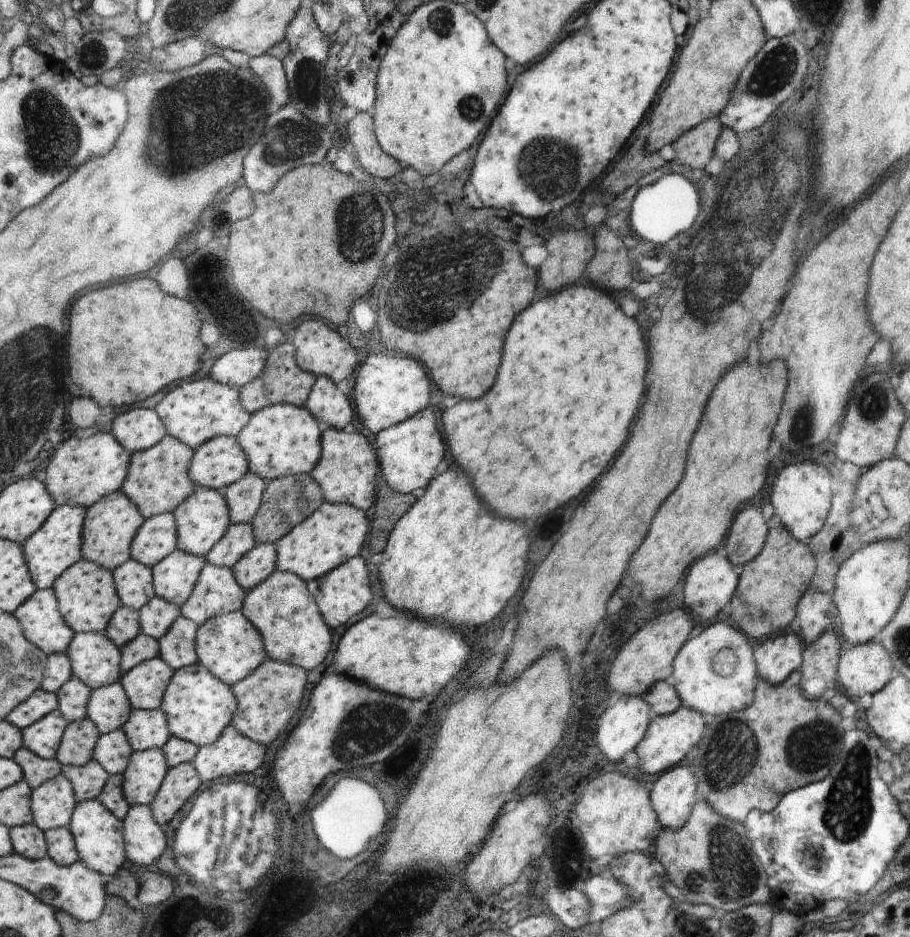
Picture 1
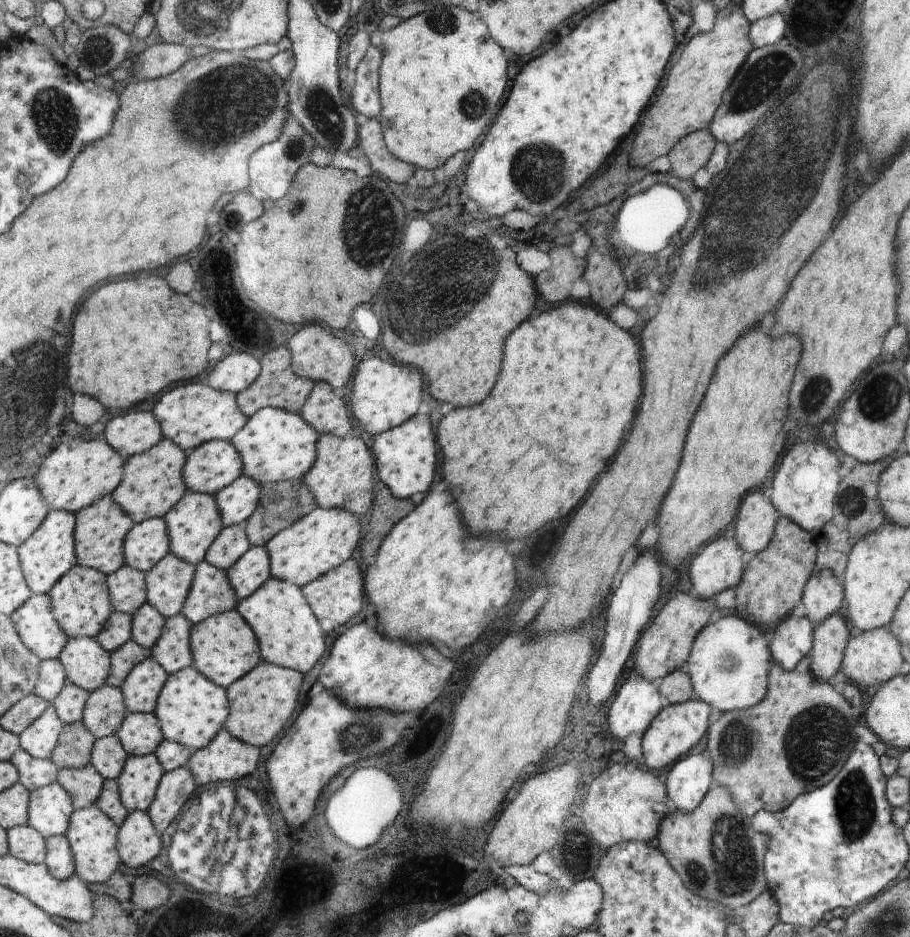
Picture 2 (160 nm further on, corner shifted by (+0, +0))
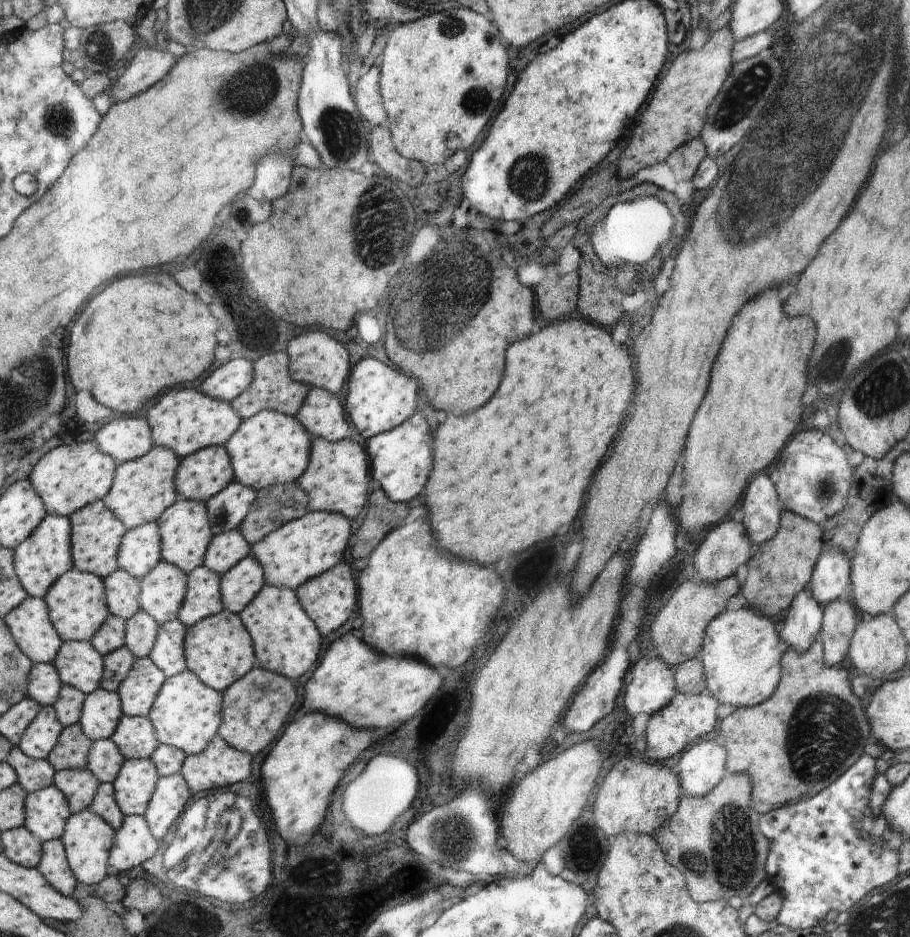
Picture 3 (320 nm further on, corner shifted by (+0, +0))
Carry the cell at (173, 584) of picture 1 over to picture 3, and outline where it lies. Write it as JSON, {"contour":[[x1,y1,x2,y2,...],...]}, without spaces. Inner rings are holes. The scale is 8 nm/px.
{"contour":[[162,561,156,569,142,579,144,610,164,624,180,616,187,591,187,575,174,564]]}

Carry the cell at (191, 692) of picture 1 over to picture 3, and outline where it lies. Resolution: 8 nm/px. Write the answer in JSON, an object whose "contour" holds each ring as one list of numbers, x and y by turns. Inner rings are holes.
{"contour":[[186,670,174,677,167,676,149,717,157,727,161,742,195,755,204,752,221,726,224,712,224,694,206,686,194,674]]}

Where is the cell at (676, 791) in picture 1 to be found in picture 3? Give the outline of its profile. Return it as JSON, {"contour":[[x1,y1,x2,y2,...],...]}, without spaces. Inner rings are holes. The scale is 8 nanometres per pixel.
{"contour":[[704,740,694,743,675,762,684,796,702,796,720,784,727,770,727,752,722,740]]}

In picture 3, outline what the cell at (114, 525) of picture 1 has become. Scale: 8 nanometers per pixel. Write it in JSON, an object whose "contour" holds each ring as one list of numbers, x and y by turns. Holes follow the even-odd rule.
{"contour":[[104,499,74,513,71,521,73,522,73,555,76,569,97,574,105,579,121,568,119,559,121,546,130,528,113,510,110,510]]}

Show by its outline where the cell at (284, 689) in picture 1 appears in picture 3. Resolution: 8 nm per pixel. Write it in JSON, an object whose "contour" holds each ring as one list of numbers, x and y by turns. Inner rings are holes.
{"contour":[[254,666,250,674,246,673,238,681,234,681,224,692,224,712,222,713,221,726,216,736,225,739,236,750,258,754,266,746,272,744,282,730,294,702,296,702,296,689,294,680,279,675,278,673,264,670]]}

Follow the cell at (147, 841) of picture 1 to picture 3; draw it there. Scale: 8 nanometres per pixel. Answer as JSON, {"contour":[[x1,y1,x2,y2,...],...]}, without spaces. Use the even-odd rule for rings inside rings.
{"contour":[[128,815,125,818,125,825,118,831,118,842,114,845,112,856,110,857,110,866,113,872,117,874,129,873,130,870,143,866,146,861,156,856,161,849,161,841,153,833,153,827,149,820,142,815]]}

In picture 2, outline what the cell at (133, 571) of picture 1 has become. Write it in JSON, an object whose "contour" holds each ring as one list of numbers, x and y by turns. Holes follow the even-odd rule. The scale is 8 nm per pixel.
{"contour":[[126,563,117,573,109,575,113,603,118,611,135,614,149,602,147,573]]}

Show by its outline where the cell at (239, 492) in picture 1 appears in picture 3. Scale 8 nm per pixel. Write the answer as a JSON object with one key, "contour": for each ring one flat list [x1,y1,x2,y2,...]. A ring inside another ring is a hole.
{"contour":[[233,480,220,493,205,501,213,534,219,535,229,530,239,529,256,500,256,489]]}

